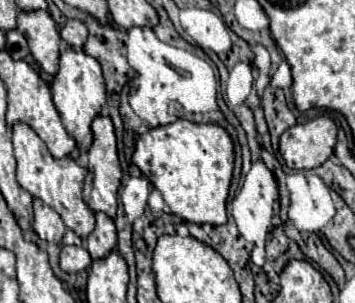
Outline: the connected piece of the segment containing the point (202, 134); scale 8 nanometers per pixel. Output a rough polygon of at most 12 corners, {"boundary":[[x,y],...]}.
{"boundary":[[179,119],[133,163],[173,215],[227,223],[233,141]]}

